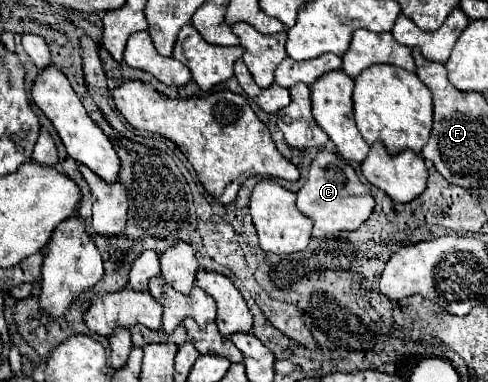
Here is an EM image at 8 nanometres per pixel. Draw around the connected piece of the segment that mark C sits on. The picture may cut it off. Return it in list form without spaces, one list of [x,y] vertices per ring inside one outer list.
[[[322,149],[310,165],[310,173],[304,187],[298,191],[296,207],[306,217],[312,217],[312,237],[326,237],[334,231],[358,229],[370,217],[374,209],[374,197],[370,189],[358,179],[356,171],[342,157]]]

